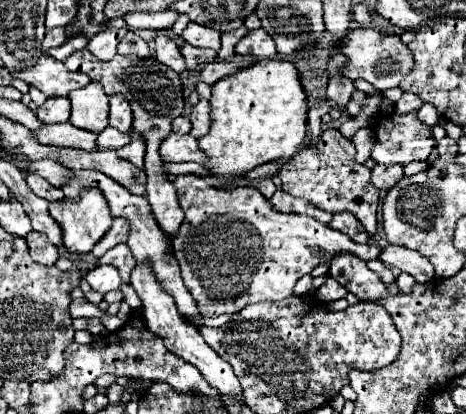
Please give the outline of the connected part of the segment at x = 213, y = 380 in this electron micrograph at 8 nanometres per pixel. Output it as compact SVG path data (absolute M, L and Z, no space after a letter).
M139 262L139 264L133 268L133 272L131 272L131 286L135 288L137 296L139 296L141 302L143 302L143 316L145 316L147 328L149 328L153 334L157 334L157 336L163 338L167 350L173 352L173 354L177 354L177 356L183 358L185 362L193 364L195 368L199 368L199 372L203 374L203 378L205 378L213 388L217 388L221 394L227 394L229 398L241 398L243 390L241 390L239 380L237 380L237 376L233 374L231 366L229 366L213 348L209 348L207 342L203 340L203 336L199 334L199 330L197 330L195 326L191 326L191 324L179 314L173 296L165 294L165 290L159 286L159 282L157 282L157 278L155 278L149 262Z

